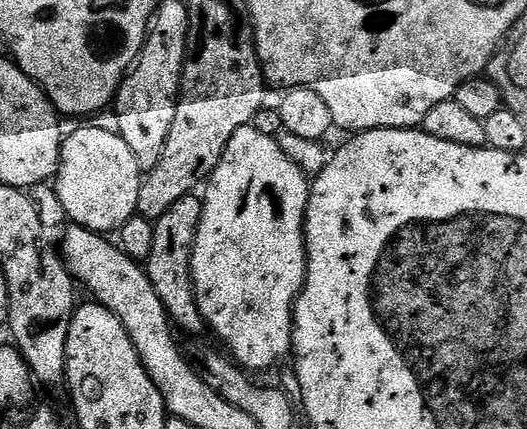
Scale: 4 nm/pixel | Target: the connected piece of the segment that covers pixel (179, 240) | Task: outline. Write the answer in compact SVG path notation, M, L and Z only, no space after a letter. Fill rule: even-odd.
M187 194L181 200L177 200L177 204L173 204L173 208L165 211L155 222L153 252L149 252L145 263L149 280L153 284L153 288L157 288L157 296L161 296L161 304L167 309L168 318L178 329L180 326L187 334L199 334L202 330L205 330L205 323L195 299L195 285L191 279L191 257L193 256L195 237L197 236L197 228L202 215L203 203L195 194Z

